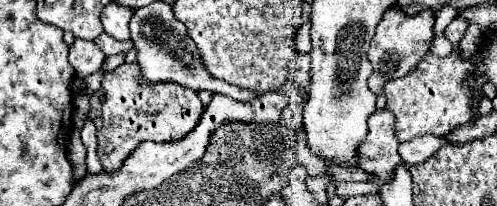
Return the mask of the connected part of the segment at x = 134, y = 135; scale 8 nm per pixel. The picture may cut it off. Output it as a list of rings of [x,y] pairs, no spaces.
[[[123,63],[111,73],[105,73],[101,89],[93,93],[89,103],[89,119],[97,127],[97,157],[103,169],[115,173],[125,157],[143,141],[179,141],[193,131],[203,111],[205,107],[197,91],[175,83],[145,83],[137,63]]]

